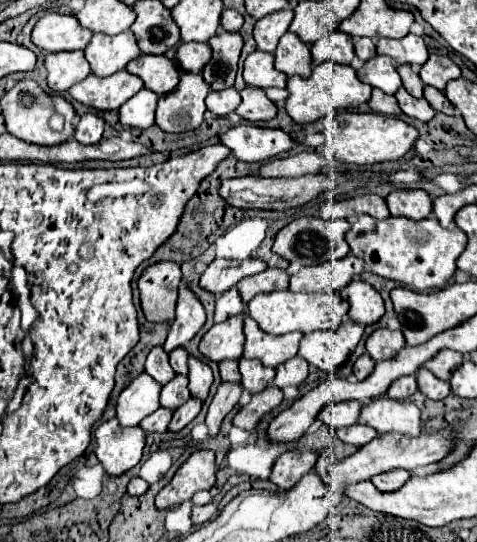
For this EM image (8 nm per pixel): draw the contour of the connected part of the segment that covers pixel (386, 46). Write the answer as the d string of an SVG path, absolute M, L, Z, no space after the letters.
M408 34L400 40L392 38L380 38L376 40L376 52L390 56L396 64L424 64L428 60L426 44L420 36Z

